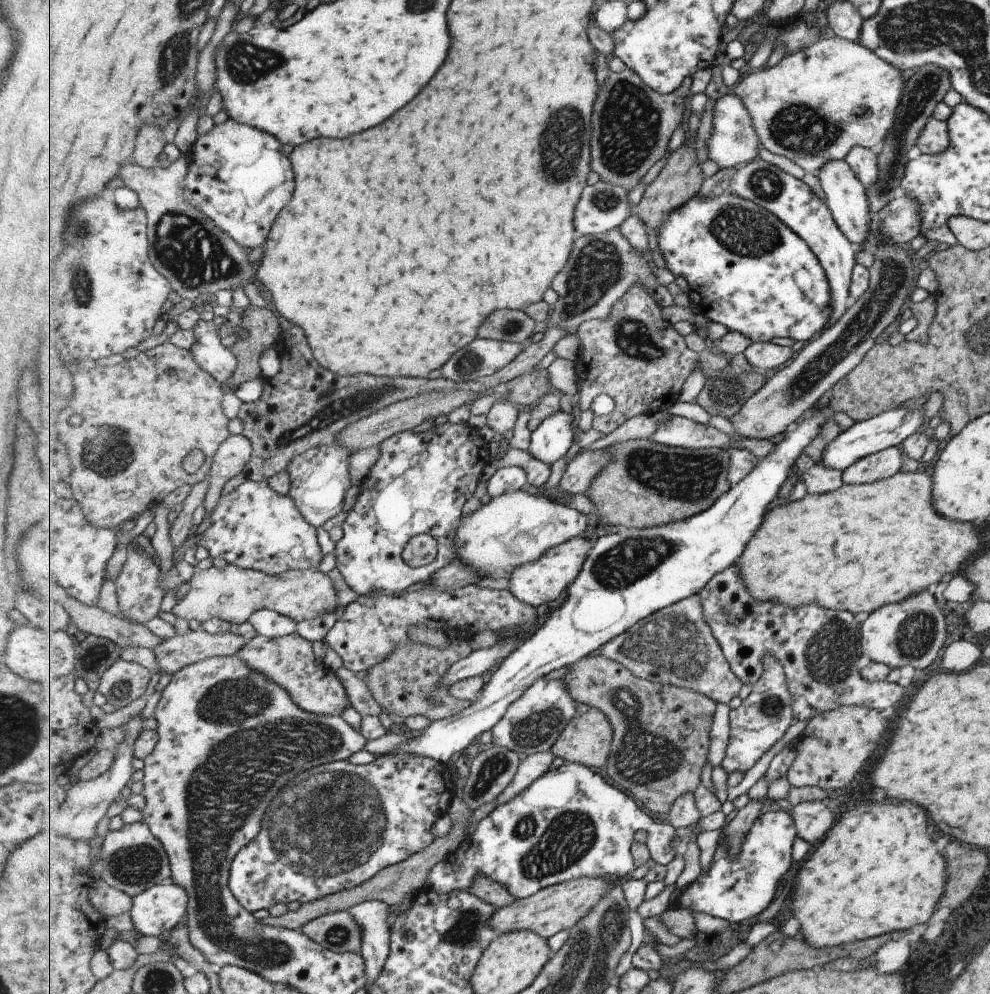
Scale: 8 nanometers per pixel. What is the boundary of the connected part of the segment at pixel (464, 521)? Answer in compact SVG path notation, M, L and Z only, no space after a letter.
M526 488L511 491L503 496L491 498L488 503L476 510L476 513L471 513L459 519L454 538L455 562L469 565L482 573L484 578L510 577L514 570L517 570L520 566L534 563L556 546L585 534L587 526L589 526L587 516L577 512L571 506L554 501L549 497L531 494L531 492L527 492Z

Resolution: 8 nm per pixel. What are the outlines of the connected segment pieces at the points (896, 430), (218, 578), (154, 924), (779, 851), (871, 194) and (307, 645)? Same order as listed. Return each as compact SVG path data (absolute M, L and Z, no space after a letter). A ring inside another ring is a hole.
M919 405L911 412L910 408L888 409L886 412L873 416L872 418L855 422L844 431L840 433L823 448L821 452L821 458L819 458L819 464L823 468L833 468L833 470L843 470L850 464L857 462L863 456L879 452L887 447L899 446L902 440L905 440L911 433L914 433L917 429L921 429L923 424L926 424L923 417L923 405Z
M227 565L220 569L197 569L189 584L191 588L174 606L172 612L183 620L195 619L200 624L217 618L229 622L231 626L238 626L248 622L257 610L263 608L279 612L300 623L328 612L333 613L336 604L335 586L331 578L315 569L290 570L285 574L271 575L259 570Z
M172 880L153 886L133 897L131 918L135 929L144 936L163 938L190 913L190 895Z
M783 809L764 812L751 827L737 859L731 854L730 843L718 842L708 873L682 891L680 908L687 908L692 914L705 912L734 925L759 916L775 900L779 882L793 862L791 852L797 837L798 830L790 812Z
M924 64L915 68L915 72L909 76L905 82L903 98L899 102L899 108L895 112L893 128L889 128L887 138L883 140L883 146L877 153L877 168L879 168L877 180L871 184L871 188L865 188L867 199L870 202L871 215L876 214L883 206L886 206L895 198L901 197L903 192L900 190L901 178L907 166L909 154L913 156L915 140L922 130L925 120L929 118L937 103L941 102L943 96L950 88L947 74L939 66Z
M297 632L275 638L257 634L242 650L239 650L237 656L242 658L251 670L265 674L265 677L271 678L275 684L283 686L283 690L287 690L287 694L291 693L294 701L303 707L303 710L318 715L342 716L342 712L351 705L337 672L319 664L313 654L312 642L300 637Z

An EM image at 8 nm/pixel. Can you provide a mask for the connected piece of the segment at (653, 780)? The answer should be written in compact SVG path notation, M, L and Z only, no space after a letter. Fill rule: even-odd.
M601 653L582 658L581 661L577 661L569 667L570 671L562 680L566 682L566 688L568 689L571 698L574 698L576 702L600 708L608 716L614 726L614 741L612 742L610 758L606 764L606 773L622 791L627 790L627 792L631 792L637 800L640 800L644 804L645 808L648 808L651 812L655 812L655 814L666 817L673 804L681 798L682 794L693 792L693 790L697 790L698 786L701 785L701 770L703 770L703 766L707 764L707 754L709 754L709 746L711 746L709 732L711 732L711 724L713 724L713 720L715 720L717 702L712 698L709 698L707 695L690 691L683 687L664 685L661 683L654 683L647 679L642 679L638 675L633 674L625 665L622 665L616 660L611 660Z

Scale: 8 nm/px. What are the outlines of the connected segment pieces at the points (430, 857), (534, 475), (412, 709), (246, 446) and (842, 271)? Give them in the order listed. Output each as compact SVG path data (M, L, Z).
M457 796L452 800L448 814L451 817L451 830L443 837L437 837L435 842L431 843L425 850L418 852L408 858L406 861L400 862L396 865L391 865L383 869L381 873L374 876L369 882L364 882L361 886L355 887L351 890L341 891L337 894L331 895L301 905L296 911L287 911L281 916L268 916L264 920L260 920L265 926L277 926L279 928L302 930L309 921L316 918L334 913L337 911L348 911L350 908L357 906L365 901L380 900L386 902L388 905L395 906L395 904L403 903L405 899L417 893L428 882L430 872L433 867L440 862L443 862L449 855L454 853L462 844L465 838L469 838L470 834L465 834L465 824L469 822L469 818L473 816L473 811L463 802L462 798Z
M510 448L500 460L492 460L481 476L482 482L487 482L492 475L502 468L503 466L520 466L523 470L527 471L529 477L529 484L535 487L543 486L549 482L551 478L551 465L548 465L543 459L538 459L535 455L531 454L529 450L524 451L520 449Z
M455 637L447 648L438 650L409 640L403 647L391 653L387 660L367 672L365 680L375 700L382 704L384 712L398 721L415 714L431 721L440 721L461 714L475 701L455 698L450 693L450 687L441 687L440 682L451 666L466 659L473 652L467 641L468 639Z
M231 435L220 447L215 455L210 472L210 489L203 502L205 514L201 522L193 531L196 542L193 546L196 549L199 544L197 534L201 534L209 528L210 515L218 505L223 486L233 479L236 474L242 473L249 464L251 455L254 453L254 446L250 438L245 435Z
M761 159L747 163L740 168L731 181L730 191L738 196L745 197L759 203L763 208L769 209L771 214L785 222L794 232L801 235L807 242L807 247L813 254L819 254L819 261L823 262L823 269L827 270L827 278L831 278L831 312L827 318L826 326L822 330L833 326L846 313L850 303L850 280L853 273L853 254L856 247L838 230L837 224L830 215L830 210L823 206L823 202L811 194L803 180L783 172L781 168Z

